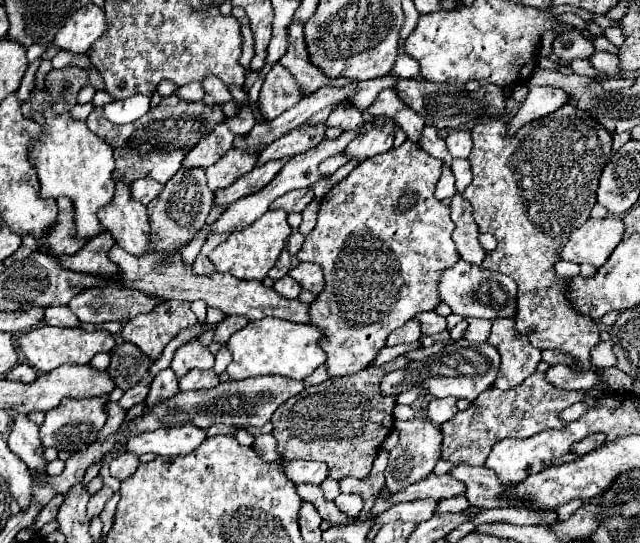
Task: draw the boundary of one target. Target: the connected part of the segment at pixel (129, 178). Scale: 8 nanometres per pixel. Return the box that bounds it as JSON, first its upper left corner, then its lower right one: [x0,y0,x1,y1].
[85,96,225,184]

